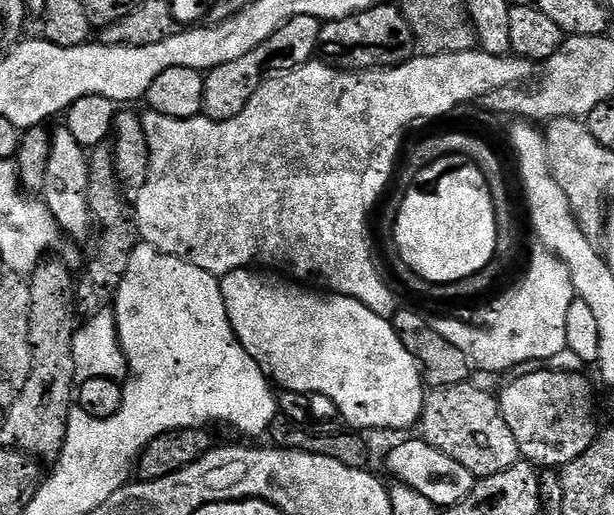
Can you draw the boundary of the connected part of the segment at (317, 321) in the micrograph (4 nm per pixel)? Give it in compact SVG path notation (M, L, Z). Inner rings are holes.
M239 268L219 277L219 281L222 298L226 302L226 314L238 342L246 350L246 354L250 354L250 358L258 362L265 376L277 385L281 384L281 389L325 396L344 415L344 420L348 423L345 425L356 430L415 429L419 425L420 416L424 413L426 385L419 362L414 354L410 354L410 350L406 350L406 346L402 346L402 338L398 338L391 320L374 314L374 310L362 306L362 302L349 296L309 290L291 279L281 278L264 270Z

